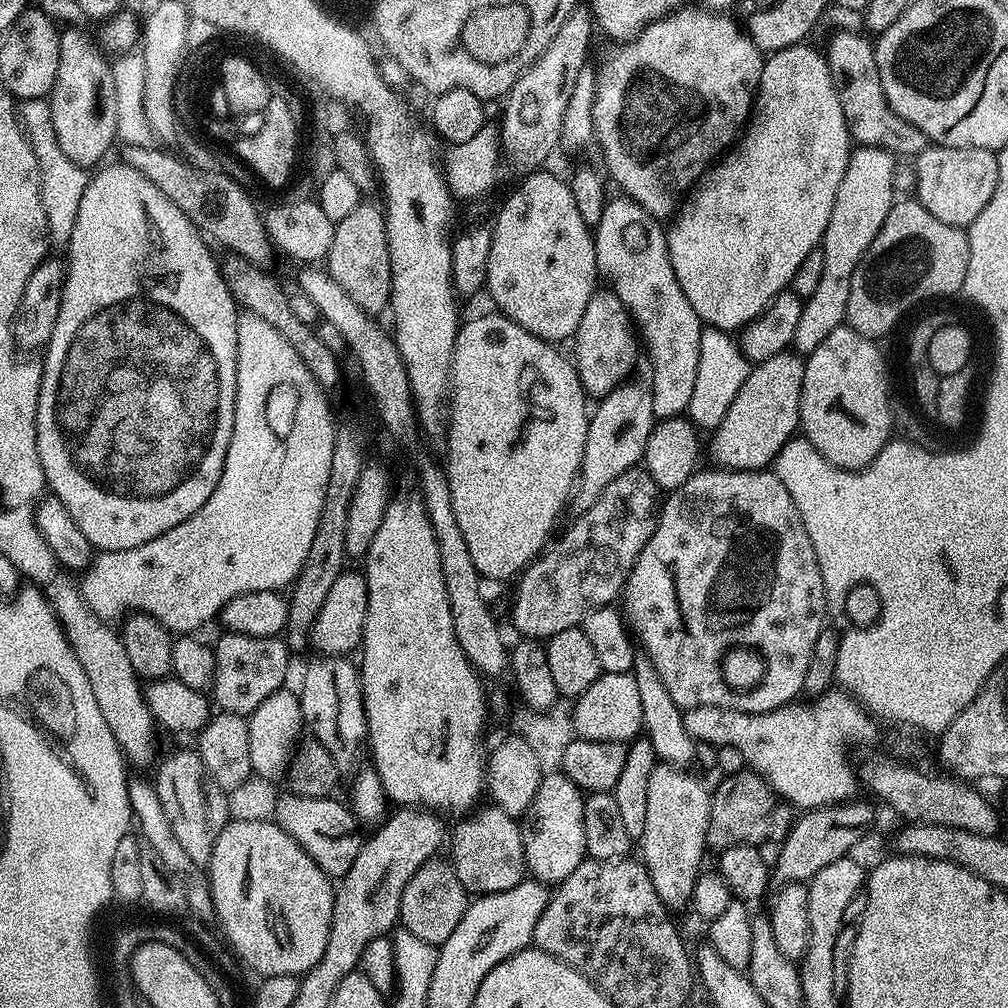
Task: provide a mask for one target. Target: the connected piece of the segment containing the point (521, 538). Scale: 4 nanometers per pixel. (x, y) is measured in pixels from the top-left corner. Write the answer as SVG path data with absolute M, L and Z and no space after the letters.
M495 315L465 319L456 335L446 471L450 498L454 502L454 518L458 518L474 566L481 577L511 581L545 551L548 535L573 495L586 446L590 404L588 408L585 388L575 363L556 349L559 347L539 340L510 317Z

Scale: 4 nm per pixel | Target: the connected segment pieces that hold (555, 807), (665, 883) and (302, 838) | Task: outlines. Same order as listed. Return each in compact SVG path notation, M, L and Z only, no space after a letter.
M549 771L540 780L534 802L530 802L519 821L527 871L549 886L570 878L570 874L574 874L574 870L578 870L580 863L586 859L584 797L585 793L581 792L577 784L570 782L570 778L566 778L563 772Z
M657 763L656 769L650 774L650 786L646 797L646 830L641 834L638 841L638 852L642 857L644 869L650 874L650 882L654 882L654 890L658 894L658 898L663 902L664 907L669 910L675 910L689 903L692 898L692 891L694 890L694 882L696 881L698 873L701 871L702 865L700 863L704 860L704 852L708 848L708 819L710 818L710 806L712 805L712 797L709 789L704 789L694 777L691 776L691 771L683 768L672 767L669 764Z
M281 795L276 802L274 822L283 832L290 834L290 838L294 838L294 842L330 878L344 876L350 866L354 866L354 858L358 858L362 843L361 825L352 815L351 807L347 803L339 804L332 796L306 798Z

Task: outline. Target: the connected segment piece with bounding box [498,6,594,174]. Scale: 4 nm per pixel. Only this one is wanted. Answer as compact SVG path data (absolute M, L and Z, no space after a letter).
M577 6L558 26L554 42L514 82L504 104L504 117L498 120L500 146L503 159L519 174L531 174L543 169L548 155L562 144L566 106L570 106L570 94L574 94L574 82L586 67L584 60L592 48L594 17L591 8Z

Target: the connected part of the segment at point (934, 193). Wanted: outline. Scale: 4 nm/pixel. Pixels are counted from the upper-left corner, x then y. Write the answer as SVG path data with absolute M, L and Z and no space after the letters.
M941 144L929 146L922 150L922 154L914 157L916 164L916 192L915 199L938 222L946 222L955 228L967 229L982 214L982 210L988 208L990 198L994 194L994 186L998 186L998 155L990 148L955 148L954 146L942 146Z

